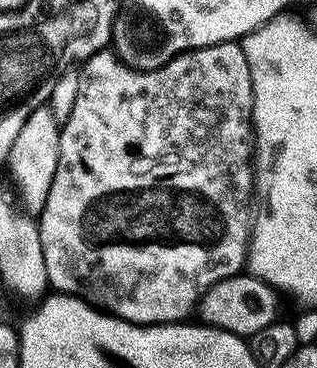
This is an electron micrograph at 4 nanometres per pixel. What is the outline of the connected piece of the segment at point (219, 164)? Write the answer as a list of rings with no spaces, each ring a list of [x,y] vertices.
[[[227,43],[180,55],[175,61],[168,63],[163,69],[158,69],[154,73],[141,73],[138,69],[128,68],[118,58],[118,54],[113,51],[103,51],[96,54],[90,61],[85,62],[83,69],[86,70],[81,70],[80,73],[82,82],[80,83],[80,99],[76,99],[76,111],[72,111],[72,119],[62,125],[60,163],[56,171],[56,179],[52,183],[52,195],[48,195],[46,210],[40,214],[40,239],[44,243],[44,263],[48,263],[48,279],[51,286],[59,294],[80,297],[83,301],[90,302],[91,305],[105,311],[107,314],[118,317],[122,321],[130,321],[133,325],[177,325],[189,322],[195,316],[198,304],[202,302],[204,294],[212,287],[216,287],[216,283],[224,283],[224,279],[239,276],[247,268],[250,260],[250,243],[254,240],[254,226],[256,224],[256,212],[254,213],[254,197],[256,201],[256,132],[254,129],[254,88],[252,87],[252,71],[248,67],[248,59],[244,55],[241,44]]]

